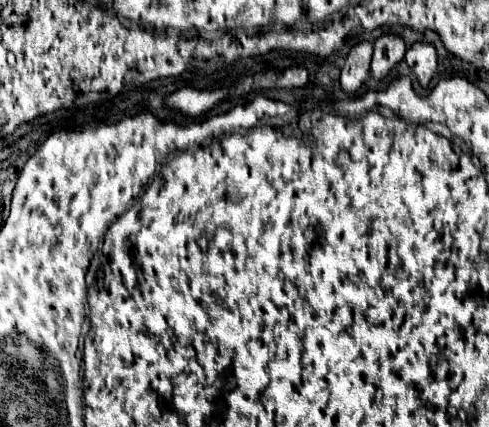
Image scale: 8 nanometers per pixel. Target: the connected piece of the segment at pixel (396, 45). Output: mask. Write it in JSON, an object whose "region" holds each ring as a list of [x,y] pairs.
{"region":[[[381,36],[375,44],[375,52],[373,52],[373,62],[371,62],[371,74],[377,82],[381,82],[383,78],[389,76],[389,72],[403,62],[405,58],[405,42],[399,36]]]}

